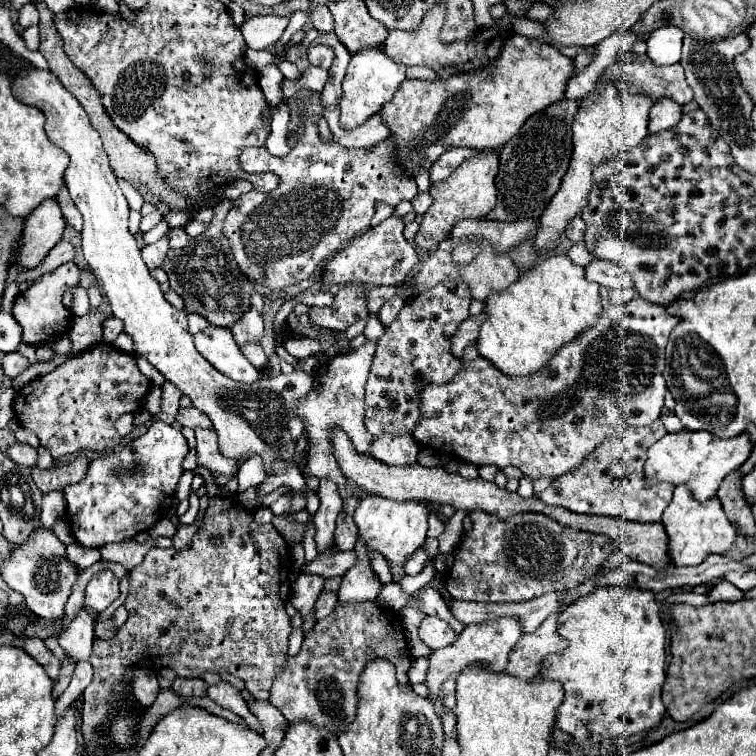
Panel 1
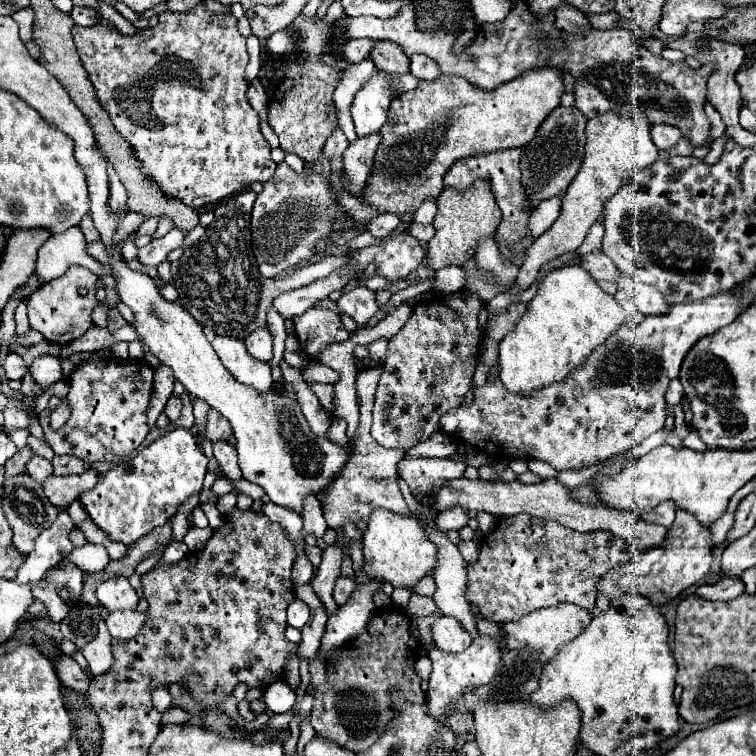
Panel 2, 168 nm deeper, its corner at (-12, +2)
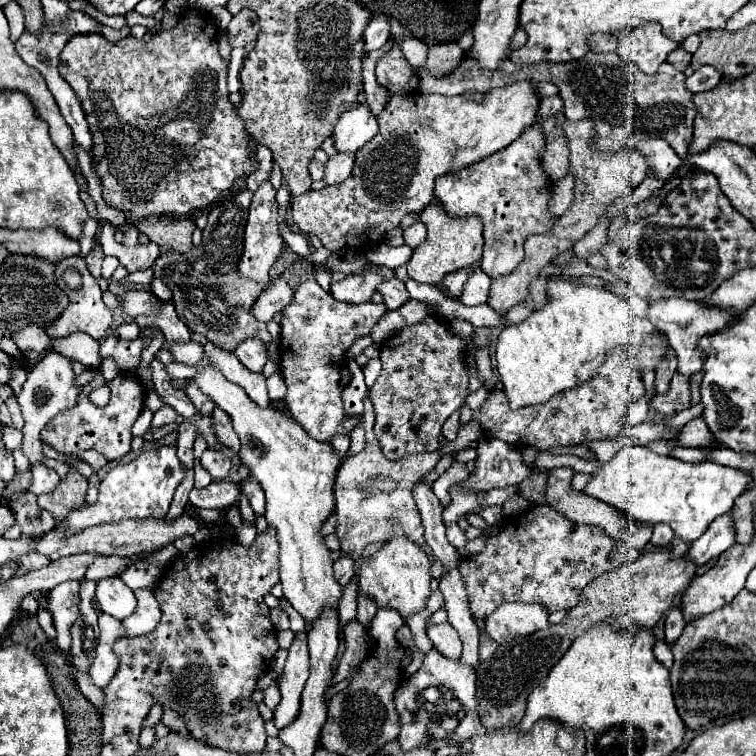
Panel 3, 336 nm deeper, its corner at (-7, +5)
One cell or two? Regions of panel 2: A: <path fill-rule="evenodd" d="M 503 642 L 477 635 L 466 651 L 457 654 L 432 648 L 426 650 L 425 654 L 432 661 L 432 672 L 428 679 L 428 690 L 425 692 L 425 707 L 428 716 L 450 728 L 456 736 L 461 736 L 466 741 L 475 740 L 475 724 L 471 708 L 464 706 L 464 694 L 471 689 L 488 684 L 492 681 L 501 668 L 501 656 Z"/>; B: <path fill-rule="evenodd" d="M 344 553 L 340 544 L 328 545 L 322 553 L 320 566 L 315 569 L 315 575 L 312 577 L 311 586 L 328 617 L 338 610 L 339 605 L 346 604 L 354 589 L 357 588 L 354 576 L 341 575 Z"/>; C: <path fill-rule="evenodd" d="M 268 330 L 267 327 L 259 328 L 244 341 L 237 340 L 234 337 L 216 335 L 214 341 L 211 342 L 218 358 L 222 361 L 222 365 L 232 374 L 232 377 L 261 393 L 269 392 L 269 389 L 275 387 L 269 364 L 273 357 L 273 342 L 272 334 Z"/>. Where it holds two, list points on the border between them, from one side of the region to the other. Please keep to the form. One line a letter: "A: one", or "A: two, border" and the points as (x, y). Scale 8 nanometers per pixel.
A: one
B: two, border (341, 575), (335, 580), (332, 591), (333, 599), (339, 604)
C: two, border (243, 341), (245, 349), (253, 358), (268, 363)

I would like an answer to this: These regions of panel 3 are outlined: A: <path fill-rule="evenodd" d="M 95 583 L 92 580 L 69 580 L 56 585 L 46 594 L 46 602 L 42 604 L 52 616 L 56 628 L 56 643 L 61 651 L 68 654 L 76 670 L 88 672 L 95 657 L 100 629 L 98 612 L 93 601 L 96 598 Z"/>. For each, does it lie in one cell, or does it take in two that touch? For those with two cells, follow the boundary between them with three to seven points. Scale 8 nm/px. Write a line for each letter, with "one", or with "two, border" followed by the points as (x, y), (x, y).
A: two, border (80, 582), (78, 614), (69, 628), (71, 640), (69, 654)

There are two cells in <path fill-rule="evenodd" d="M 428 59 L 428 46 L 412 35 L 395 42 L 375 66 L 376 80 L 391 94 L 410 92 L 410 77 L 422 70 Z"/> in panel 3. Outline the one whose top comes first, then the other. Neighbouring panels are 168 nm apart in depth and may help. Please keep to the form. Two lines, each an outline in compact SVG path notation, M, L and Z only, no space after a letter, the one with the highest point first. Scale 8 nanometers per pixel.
M412 35L399 42L403 55L414 72L418 73L422 70L423 65L428 59L428 46L423 44Z
M395 42L375 66L376 80L391 94L410 92L410 77L414 70L405 59L400 44Z

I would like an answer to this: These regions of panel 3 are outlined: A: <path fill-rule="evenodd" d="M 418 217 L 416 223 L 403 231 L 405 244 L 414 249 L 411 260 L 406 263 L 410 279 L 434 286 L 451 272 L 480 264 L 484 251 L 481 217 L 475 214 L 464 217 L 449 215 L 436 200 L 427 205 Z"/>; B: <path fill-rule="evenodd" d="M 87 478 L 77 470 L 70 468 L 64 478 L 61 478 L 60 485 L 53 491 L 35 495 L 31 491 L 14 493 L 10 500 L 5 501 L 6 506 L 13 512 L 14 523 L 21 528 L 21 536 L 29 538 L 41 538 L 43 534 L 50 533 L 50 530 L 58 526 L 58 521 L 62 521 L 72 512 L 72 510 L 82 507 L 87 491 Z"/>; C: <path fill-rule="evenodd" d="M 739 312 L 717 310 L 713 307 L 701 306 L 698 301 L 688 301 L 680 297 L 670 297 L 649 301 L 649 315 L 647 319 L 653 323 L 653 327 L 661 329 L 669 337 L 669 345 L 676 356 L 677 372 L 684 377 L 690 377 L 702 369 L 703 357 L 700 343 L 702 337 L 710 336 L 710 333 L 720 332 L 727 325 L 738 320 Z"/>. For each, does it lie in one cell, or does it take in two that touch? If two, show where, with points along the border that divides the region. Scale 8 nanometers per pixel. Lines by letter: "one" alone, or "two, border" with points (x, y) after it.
A: two, border (419, 220), (426, 227), (426, 234), (422, 242), (414, 249)
B: two, border (38, 496), (38, 505), (57, 521)
C: one

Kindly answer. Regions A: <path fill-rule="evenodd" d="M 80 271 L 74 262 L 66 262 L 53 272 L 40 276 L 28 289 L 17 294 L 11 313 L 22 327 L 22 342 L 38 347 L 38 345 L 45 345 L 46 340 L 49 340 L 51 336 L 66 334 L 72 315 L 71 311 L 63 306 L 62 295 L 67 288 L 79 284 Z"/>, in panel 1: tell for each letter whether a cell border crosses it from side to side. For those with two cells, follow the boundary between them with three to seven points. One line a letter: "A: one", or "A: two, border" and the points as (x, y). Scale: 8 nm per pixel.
A: one

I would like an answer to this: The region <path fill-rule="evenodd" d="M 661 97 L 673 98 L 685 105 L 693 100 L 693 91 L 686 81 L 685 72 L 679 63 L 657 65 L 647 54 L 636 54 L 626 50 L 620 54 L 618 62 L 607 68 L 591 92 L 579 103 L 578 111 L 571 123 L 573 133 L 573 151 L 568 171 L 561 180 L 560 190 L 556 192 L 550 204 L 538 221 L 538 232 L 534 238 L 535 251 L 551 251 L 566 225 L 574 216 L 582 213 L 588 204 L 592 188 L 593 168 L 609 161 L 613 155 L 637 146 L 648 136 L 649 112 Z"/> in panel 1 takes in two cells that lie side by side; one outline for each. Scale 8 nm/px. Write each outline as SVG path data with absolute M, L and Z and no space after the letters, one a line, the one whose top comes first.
M632 49L622 52L618 62L612 68L607 68L599 81L613 81L619 90L627 94L648 94L653 101L657 101L661 97L668 97L685 105L693 100L693 91L686 81L682 65L679 63L657 65L647 54L636 54L636 52L632 52Z
M598 81L595 89L583 98L571 123L573 151L568 171L561 180L560 190L539 218L538 232L533 242L535 251L543 253L546 248L547 252L551 251L561 234L565 233L570 220L582 213L592 188L593 168L644 141L649 134L649 112L654 103L648 94L627 94L619 90L613 81Z

